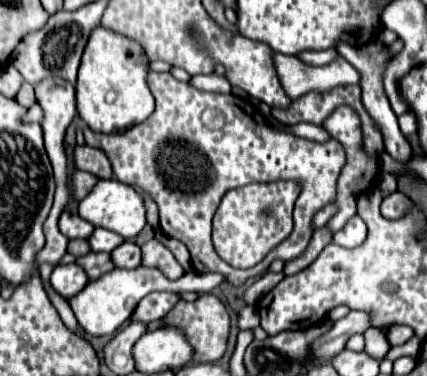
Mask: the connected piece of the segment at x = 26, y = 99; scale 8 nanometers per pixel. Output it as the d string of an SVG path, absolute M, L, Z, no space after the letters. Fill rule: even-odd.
M24 81L24 85L20 87L20 91L18 91L18 95L16 95L16 101L18 101L22 107L30 107L30 105L36 101L36 97L34 97L34 87L30 87L30 83Z

